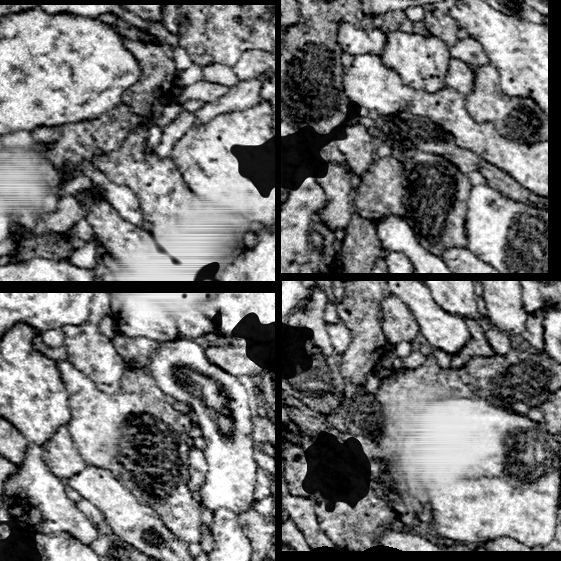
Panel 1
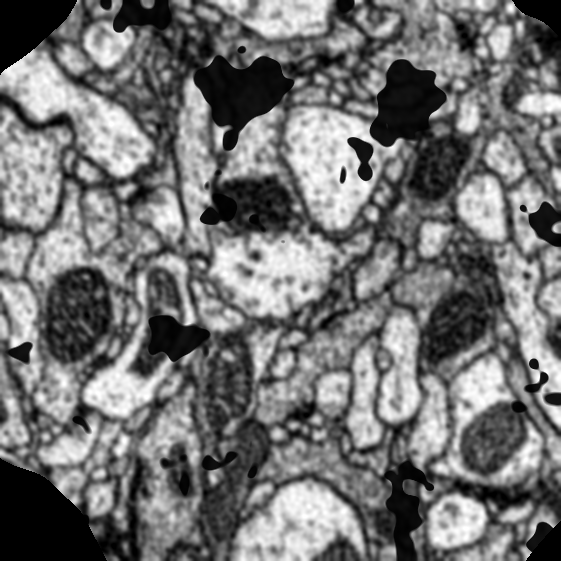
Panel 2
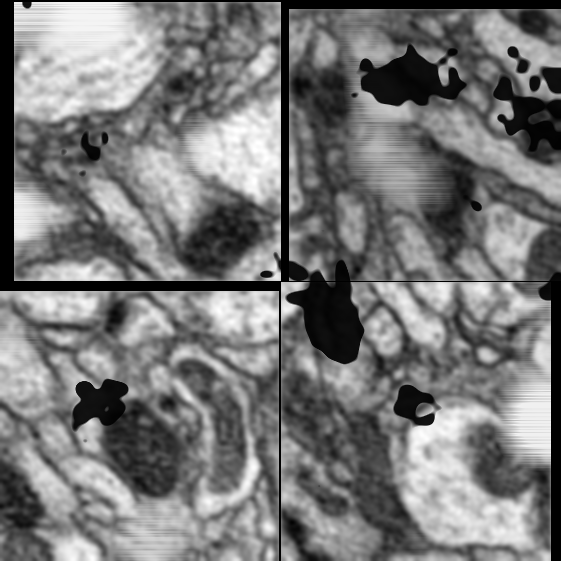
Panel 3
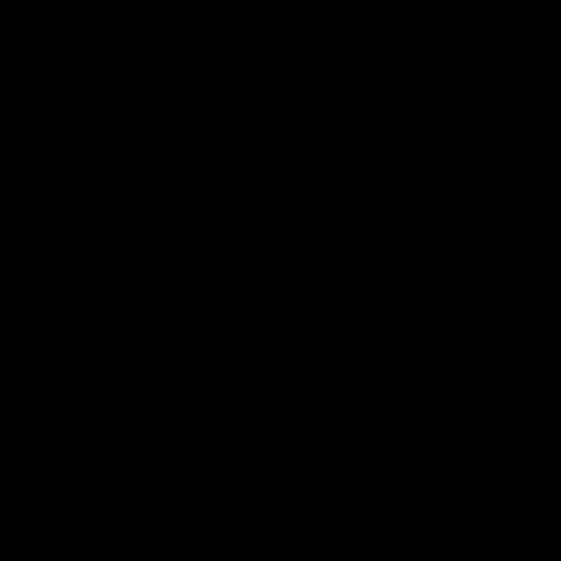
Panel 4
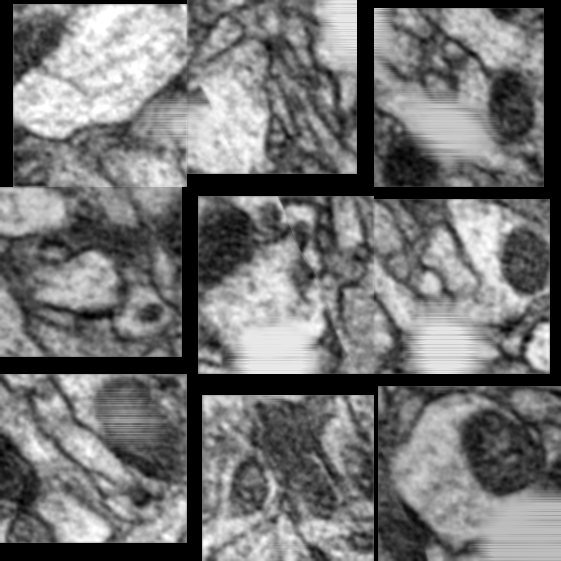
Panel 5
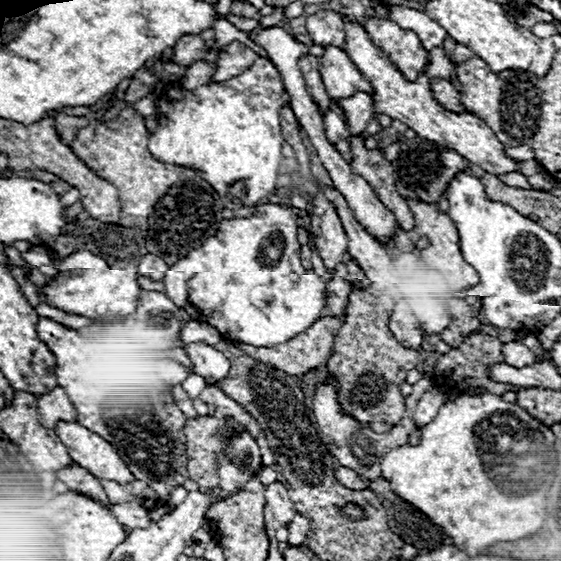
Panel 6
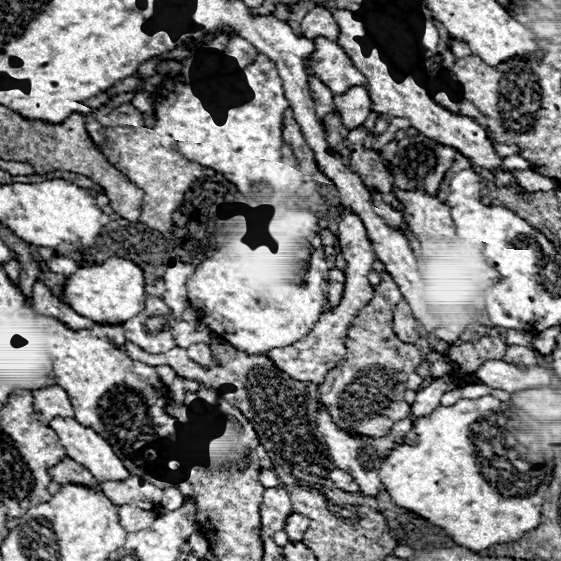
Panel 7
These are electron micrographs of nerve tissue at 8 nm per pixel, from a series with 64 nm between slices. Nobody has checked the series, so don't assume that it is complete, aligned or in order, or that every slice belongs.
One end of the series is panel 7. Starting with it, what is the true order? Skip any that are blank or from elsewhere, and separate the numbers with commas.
7, 6, 5, 3, 2, 1

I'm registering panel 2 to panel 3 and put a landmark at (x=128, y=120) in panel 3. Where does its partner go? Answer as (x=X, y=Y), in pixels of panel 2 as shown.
(x=263, y=49)

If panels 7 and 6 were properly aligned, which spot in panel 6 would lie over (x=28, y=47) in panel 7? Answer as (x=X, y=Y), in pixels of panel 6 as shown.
(x=29, y=50)

